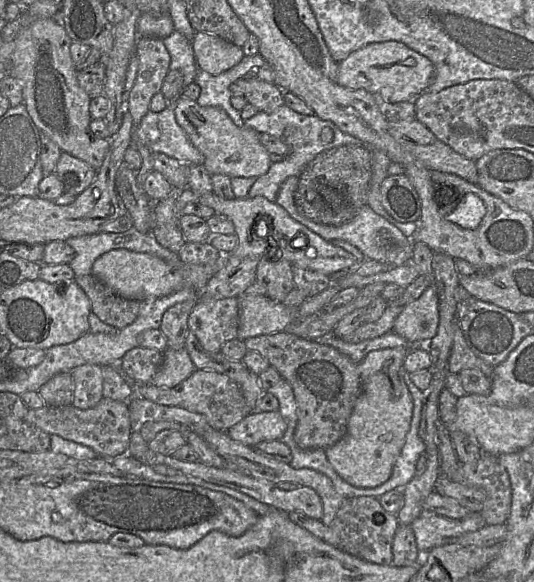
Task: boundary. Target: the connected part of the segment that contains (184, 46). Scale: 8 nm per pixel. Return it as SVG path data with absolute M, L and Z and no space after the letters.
M174 30L162 41L170 55L170 70L178 70L182 73L184 87L194 82L197 66L192 40Z

